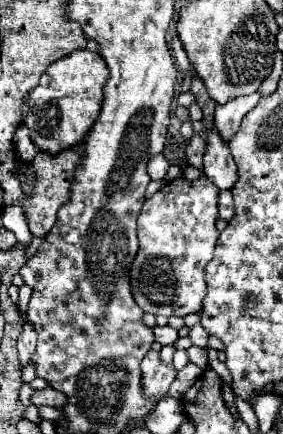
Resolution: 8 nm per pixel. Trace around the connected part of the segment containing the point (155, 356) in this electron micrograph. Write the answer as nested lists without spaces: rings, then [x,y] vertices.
[[[150,351],[144,361],[142,361],[142,385],[144,385],[144,393],[150,397],[158,397],[164,395],[172,383],[172,379],[176,377],[176,369],[174,365],[164,365],[160,361],[160,353],[158,351]]]

